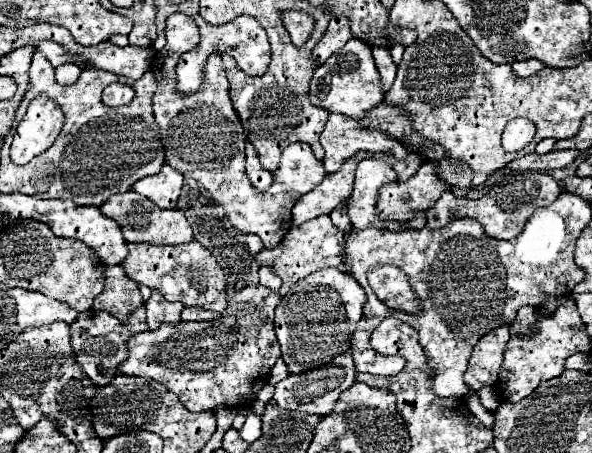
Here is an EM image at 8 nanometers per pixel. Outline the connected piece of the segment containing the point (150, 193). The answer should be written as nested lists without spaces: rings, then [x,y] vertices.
[[[165,164],[157,176],[147,176],[133,184],[133,190],[155,202],[159,208],[175,208],[181,196],[181,186],[183,176]]]

